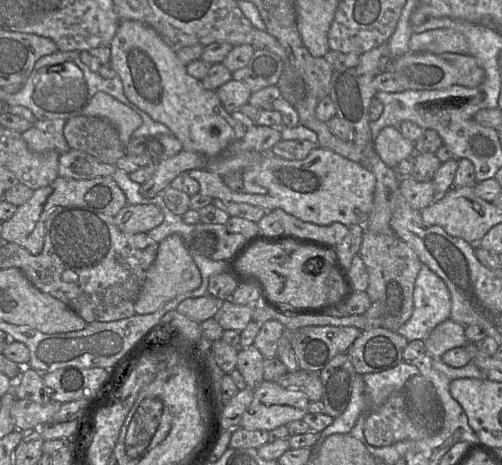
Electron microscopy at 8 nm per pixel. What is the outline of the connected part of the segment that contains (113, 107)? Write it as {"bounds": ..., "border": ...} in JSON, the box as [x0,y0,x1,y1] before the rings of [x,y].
{"bounds":[83,92,142,147],"border":[[[97,92],[92,97],[83,115],[108,120],[118,130],[120,140],[125,147],[133,131],[142,124],[142,119],[136,112],[104,92]]]}

